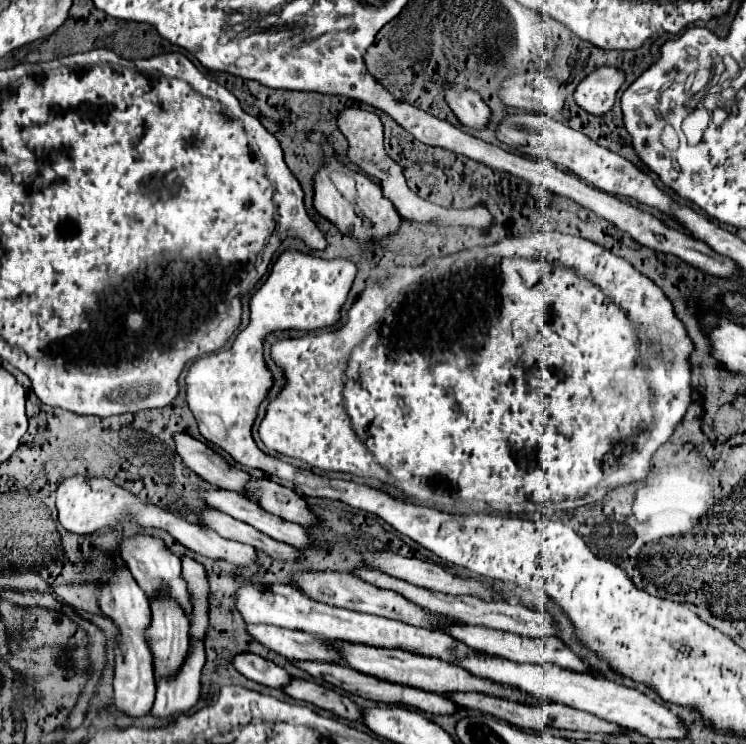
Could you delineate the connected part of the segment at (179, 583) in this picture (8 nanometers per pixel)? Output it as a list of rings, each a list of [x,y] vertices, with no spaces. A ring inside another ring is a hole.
[[[147,534],[121,538],[119,540],[119,552],[121,552],[121,558],[125,560],[125,564],[129,566],[133,578],[137,580],[137,584],[145,590],[145,594],[149,598],[153,598],[153,594],[157,594],[161,588],[167,588],[171,592],[171,596],[181,604],[181,608],[185,610],[185,614],[191,620],[189,594],[187,594],[187,588],[185,588],[185,580],[181,578],[181,560],[165,546],[165,542],[161,538],[147,536]]]

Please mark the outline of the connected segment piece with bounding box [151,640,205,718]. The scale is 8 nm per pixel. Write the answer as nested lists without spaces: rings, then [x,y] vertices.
[[[201,640],[191,642],[193,648],[185,660],[185,666],[173,678],[161,678],[157,684],[157,698],[151,714],[155,718],[167,718],[189,712],[201,692],[201,668],[205,666],[205,652]]]

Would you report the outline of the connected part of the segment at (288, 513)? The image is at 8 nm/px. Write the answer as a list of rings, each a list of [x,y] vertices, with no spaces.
[[[253,478],[247,488],[253,496],[257,496],[257,502],[261,508],[265,508],[267,512],[271,512],[279,518],[285,518],[287,522],[295,522],[301,526],[321,524],[321,520],[311,512],[305,498],[301,498],[299,494],[295,494],[293,490],[289,490],[281,484],[275,484],[271,480]]]

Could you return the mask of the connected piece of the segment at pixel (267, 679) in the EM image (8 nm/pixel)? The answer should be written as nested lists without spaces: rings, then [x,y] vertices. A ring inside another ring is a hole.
[[[239,654],[233,660],[233,666],[249,680],[255,680],[259,684],[265,684],[269,688],[285,688],[293,678],[287,674],[287,670],[275,666],[271,660],[265,660],[255,654]]]

